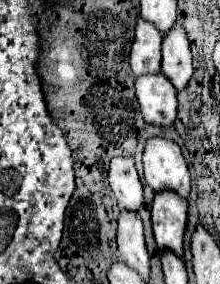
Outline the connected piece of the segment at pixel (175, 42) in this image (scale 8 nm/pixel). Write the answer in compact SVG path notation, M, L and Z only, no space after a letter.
M176 23L170 31L164 33L162 39L162 73L174 83L180 91L188 85L192 77L192 53L186 31L180 23Z

